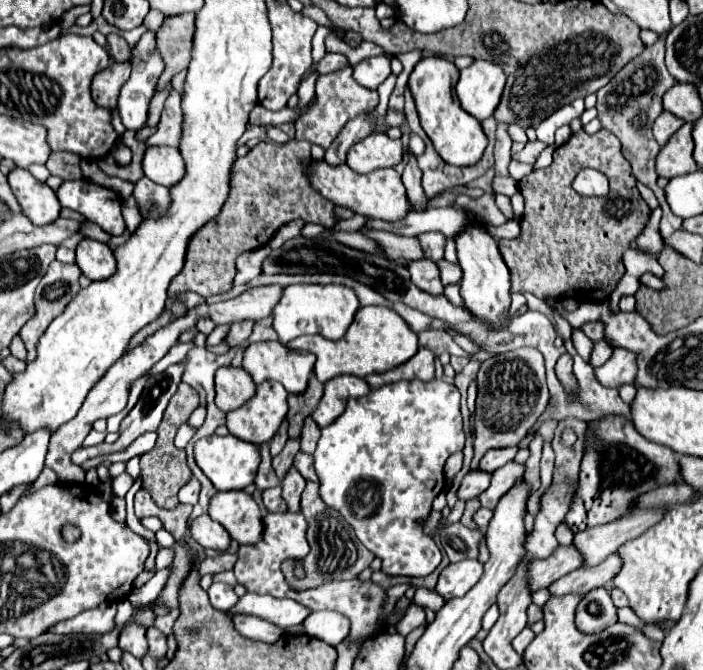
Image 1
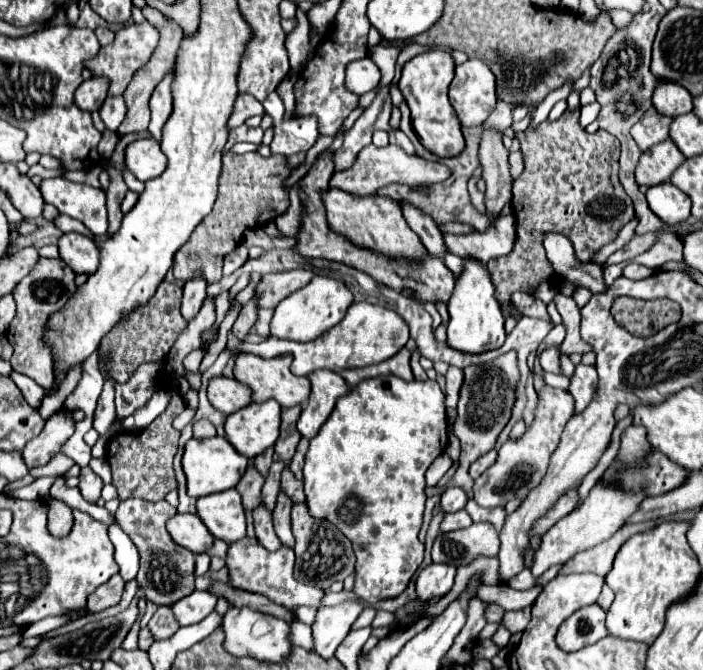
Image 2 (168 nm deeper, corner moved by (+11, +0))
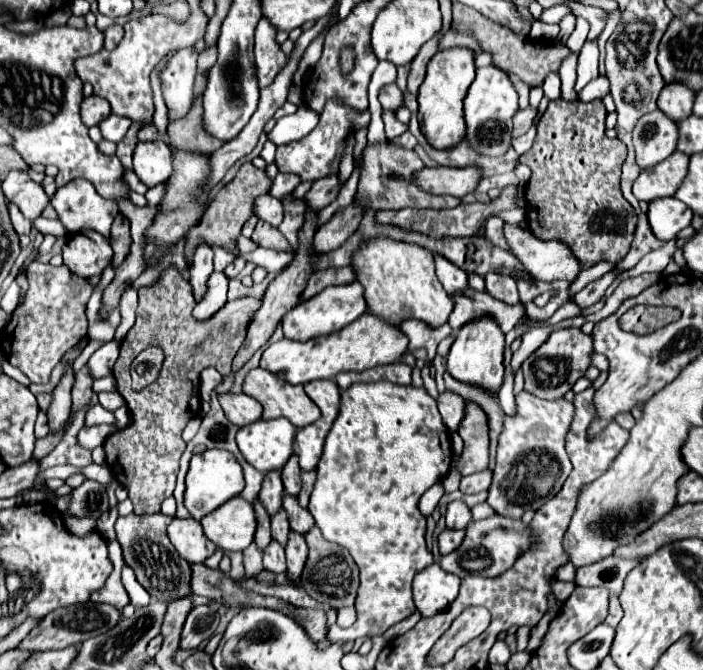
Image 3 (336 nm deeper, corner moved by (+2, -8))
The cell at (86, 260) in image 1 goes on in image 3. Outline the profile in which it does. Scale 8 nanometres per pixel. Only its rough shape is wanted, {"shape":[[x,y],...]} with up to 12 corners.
{"shape":[[82,230],[64,244],[64,264],[78,276],[110,264],[108,238]]}

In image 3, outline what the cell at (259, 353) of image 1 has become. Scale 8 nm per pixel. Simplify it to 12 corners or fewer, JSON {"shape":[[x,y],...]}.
{"shape":[[262,368],[242,390],[262,404],[264,420],[284,416],[296,428],[320,418],[302,386]]}

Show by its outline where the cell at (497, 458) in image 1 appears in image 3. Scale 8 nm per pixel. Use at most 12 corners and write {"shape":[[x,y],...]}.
{"shape":[[482,470],[460,480],[464,494],[488,490],[492,472]]}

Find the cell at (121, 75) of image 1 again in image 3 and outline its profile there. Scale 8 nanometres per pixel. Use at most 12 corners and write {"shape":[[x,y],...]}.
{"shape":[[100,96],[84,98],[82,122],[92,128],[110,116]]}

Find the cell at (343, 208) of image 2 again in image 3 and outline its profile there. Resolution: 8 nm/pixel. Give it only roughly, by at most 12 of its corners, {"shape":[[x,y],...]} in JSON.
{"shape":[[368,240],[352,258],[368,312],[446,324],[454,302],[418,246]]}

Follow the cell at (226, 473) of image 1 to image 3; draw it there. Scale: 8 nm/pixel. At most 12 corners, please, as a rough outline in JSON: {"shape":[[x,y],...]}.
{"shape":[[226,450],[194,454],[184,506],[202,520],[244,488]]}

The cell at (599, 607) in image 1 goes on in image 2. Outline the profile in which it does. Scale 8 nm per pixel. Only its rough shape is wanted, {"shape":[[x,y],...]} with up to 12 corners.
{"shape":[[599,604],[575,610],[557,632],[565,652],[607,636]]}

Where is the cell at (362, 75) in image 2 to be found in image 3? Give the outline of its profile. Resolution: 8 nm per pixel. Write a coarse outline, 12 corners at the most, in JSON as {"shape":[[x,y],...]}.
{"shape":[[396,84],[380,90],[384,110],[396,112],[404,104],[404,94]]}

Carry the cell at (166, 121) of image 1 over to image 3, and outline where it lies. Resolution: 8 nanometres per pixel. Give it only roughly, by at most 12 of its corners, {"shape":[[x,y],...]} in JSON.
{"shape":[[178,50],[160,72],[168,118],[192,106],[198,52]]}

